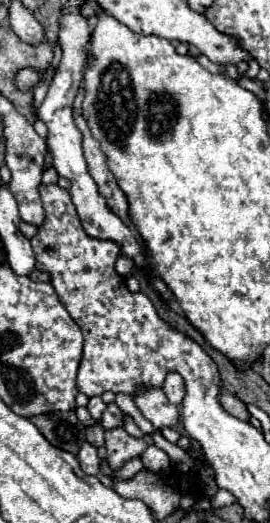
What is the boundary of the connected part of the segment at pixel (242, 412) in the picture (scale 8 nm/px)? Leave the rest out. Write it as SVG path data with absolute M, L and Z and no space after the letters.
M220 394L220 404L222 404L222 408L224 408L228 414L232 414L232 416L238 418L238 420L244 420L244 422L246 422L246 420L250 418L246 406L244 406L242 400L238 400L234 394Z

